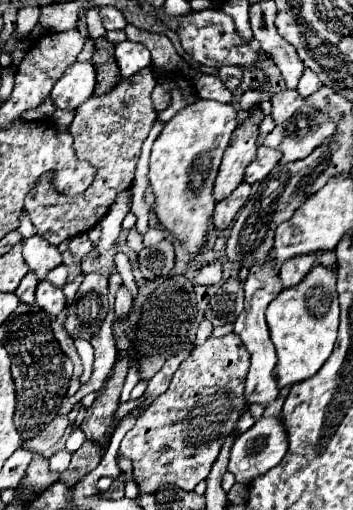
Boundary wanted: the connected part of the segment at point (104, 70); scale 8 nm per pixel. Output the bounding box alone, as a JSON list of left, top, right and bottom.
[91,36,121,94]

